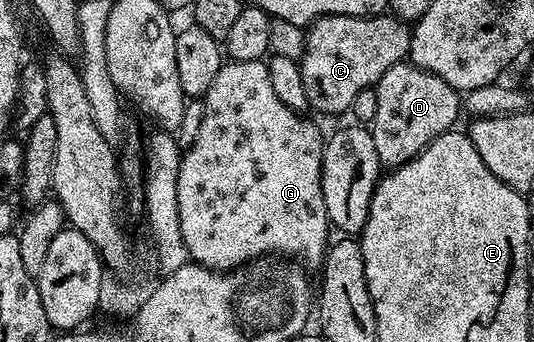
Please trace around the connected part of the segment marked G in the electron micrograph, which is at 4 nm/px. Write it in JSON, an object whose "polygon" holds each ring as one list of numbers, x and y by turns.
{"polygon":[[256,60,255,62,232,62,222,63,219,74,215,74,215,82,211,82,211,90,205,93,204,102,206,113,203,114,202,126,199,128,194,144,184,149,179,166,179,230,183,230,183,242,189,251,190,261,201,264,205,268,214,270,228,270,239,268,253,263,255,260,272,257,280,254,285,258,298,256,300,263,320,265,324,261,325,253,331,243,331,225,327,206,323,202,323,182,321,181,321,163,323,162,323,150,325,140,321,132,302,113,288,108,275,94,271,86,268,63]]}

